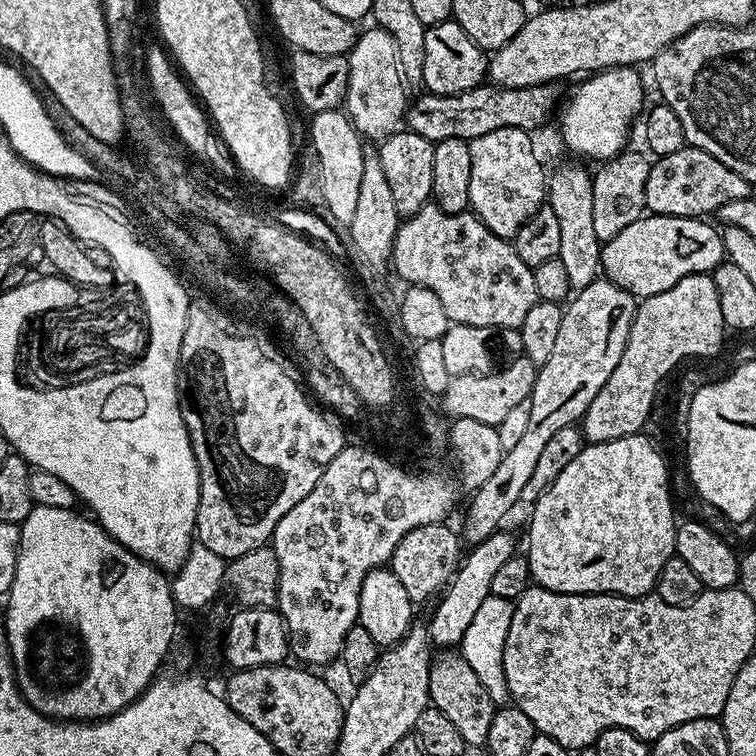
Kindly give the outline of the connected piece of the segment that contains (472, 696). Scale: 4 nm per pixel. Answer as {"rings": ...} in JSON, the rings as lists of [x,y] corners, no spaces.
{"rings":[[[441,649],[433,655],[428,697],[431,705],[442,711],[442,714],[457,727],[467,747],[485,745],[496,705],[490,698],[489,691],[479,681],[478,674],[475,674],[466,662],[462,652]]]}

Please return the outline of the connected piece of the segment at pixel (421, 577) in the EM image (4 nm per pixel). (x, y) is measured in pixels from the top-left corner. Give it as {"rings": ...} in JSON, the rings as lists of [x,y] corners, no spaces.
{"rings":[[[444,522],[418,526],[410,530],[410,534],[406,534],[394,550],[390,561],[392,573],[396,575],[398,582],[402,582],[406,594],[410,594],[413,605],[420,606],[423,600],[431,601],[439,597],[462,563],[461,537],[457,533],[456,537],[448,526]]]}

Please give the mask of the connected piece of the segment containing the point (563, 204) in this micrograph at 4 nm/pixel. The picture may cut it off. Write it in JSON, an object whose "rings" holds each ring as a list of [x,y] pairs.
{"rings":[[[564,164],[556,173],[549,175],[546,180],[546,204],[554,210],[558,218],[561,231],[561,247],[559,260],[566,269],[566,275],[570,277],[570,286],[573,290],[579,290],[590,286],[601,275],[600,250],[602,241],[598,234],[594,234],[594,190],[592,189],[591,171],[587,172],[580,164]]]}

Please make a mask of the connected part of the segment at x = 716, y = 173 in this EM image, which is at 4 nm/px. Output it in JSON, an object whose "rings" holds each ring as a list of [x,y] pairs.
{"rings":[[[685,146],[682,150],[674,150],[674,154],[659,157],[652,164],[646,182],[644,207],[649,213],[657,216],[690,216],[708,218],[719,213],[722,206],[730,202],[747,200],[750,196],[750,185],[742,174],[730,170],[714,154],[706,154],[706,150]]]}

